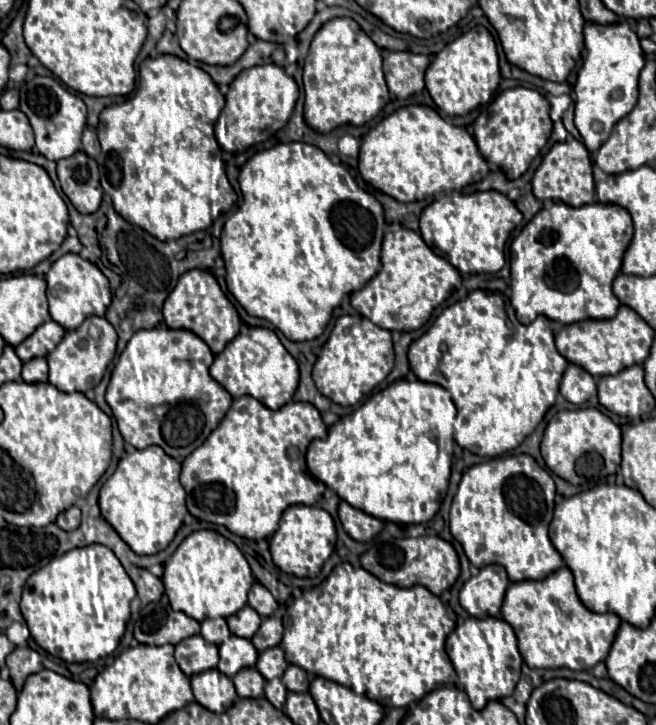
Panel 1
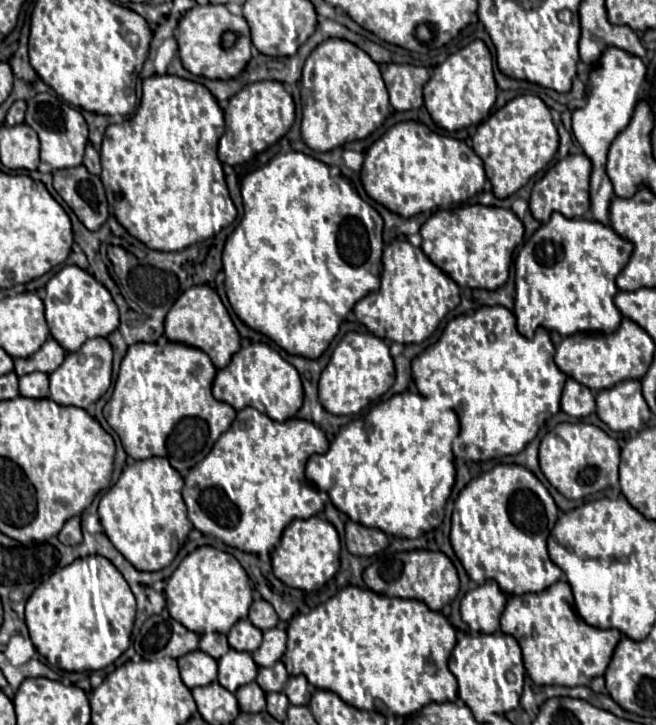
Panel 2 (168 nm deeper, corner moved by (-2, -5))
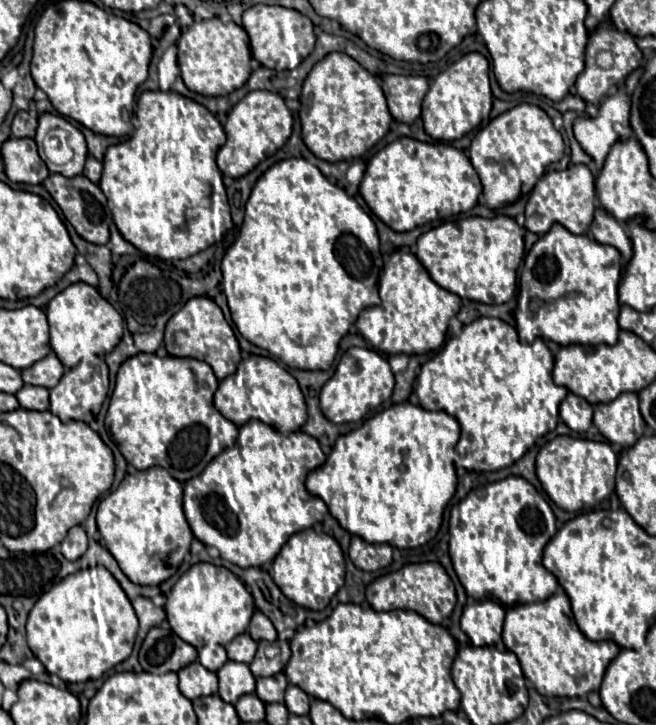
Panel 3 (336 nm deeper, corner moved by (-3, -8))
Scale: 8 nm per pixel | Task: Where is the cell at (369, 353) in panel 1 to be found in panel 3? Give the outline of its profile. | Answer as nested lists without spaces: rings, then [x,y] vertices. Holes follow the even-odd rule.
[[[349,348],[341,356],[333,378],[329,378],[329,382],[321,390],[321,396],[319,396],[321,410],[325,418],[333,424],[359,422],[369,410],[389,400],[393,388],[395,388],[393,372],[381,354],[377,354],[375,350],[367,350],[367,348]]]

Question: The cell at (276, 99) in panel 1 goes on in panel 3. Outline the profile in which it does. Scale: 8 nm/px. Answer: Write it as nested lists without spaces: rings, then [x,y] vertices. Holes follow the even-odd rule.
[[[267,90],[249,92],[235,108],[227,114],[225,122],[227,142],[217,154],[217,166],[221,174],[229,178],[241,178],[251,172],[259,162],[273,156],[291,136],[293,130],[293,116],[285,106],[285,100],[279,94]]]

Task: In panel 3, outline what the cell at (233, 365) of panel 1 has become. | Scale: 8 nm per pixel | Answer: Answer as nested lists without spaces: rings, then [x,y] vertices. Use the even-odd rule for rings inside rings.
[[[249,356],[239,364],[235,374],[219,382],[215,408],[235,426],[243,426],[249,420],[261,420],[281,434],[297,432],[307,420],[307,406],[297,380],[277,360],[265,356]]]

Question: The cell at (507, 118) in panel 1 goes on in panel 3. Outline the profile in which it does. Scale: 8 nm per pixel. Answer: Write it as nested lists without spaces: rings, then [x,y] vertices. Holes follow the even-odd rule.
[[[519,104],[493,118],[475,134],[469,148],[471,164],[483,184],[485,206],[497,210],[513,204],[521,196],[523,176],[541,176],[549,164],[561,160],[563,150],[563,136],[553,128],[551,118],[537,106]]]

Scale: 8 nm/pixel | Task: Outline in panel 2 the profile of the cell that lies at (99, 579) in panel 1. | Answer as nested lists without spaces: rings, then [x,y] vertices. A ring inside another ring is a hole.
[[[102,555],[76,559],[52,573],[26,601],[26,625],[34,647],[64,671],[94,671],[114,663],[130,645],[134,615],[136,601],[126,579]]]

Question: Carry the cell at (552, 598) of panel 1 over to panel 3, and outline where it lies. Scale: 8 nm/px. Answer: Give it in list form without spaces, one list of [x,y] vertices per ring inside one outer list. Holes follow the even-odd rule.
[[[557,590],[545,602],[509,608],[503,624],[503,642],[517,656],[523,676],[531,680],[535,690],[543,696],[559,698],[577,698],[599,690],[607,664],[619,654],[615,642],[591,642],[581,634],[563,590]]]

